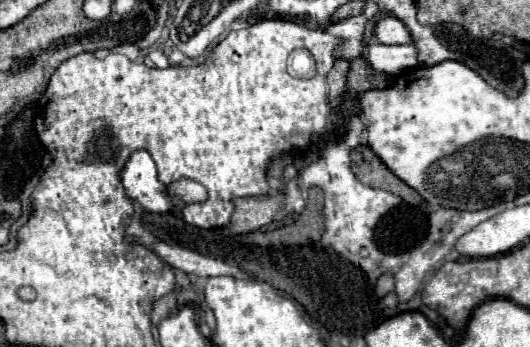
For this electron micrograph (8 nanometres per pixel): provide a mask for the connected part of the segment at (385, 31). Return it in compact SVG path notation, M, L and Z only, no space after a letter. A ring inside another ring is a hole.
M386 16L376 24L374 36L380 44L408 44L412 40L408 28L392 16Z

